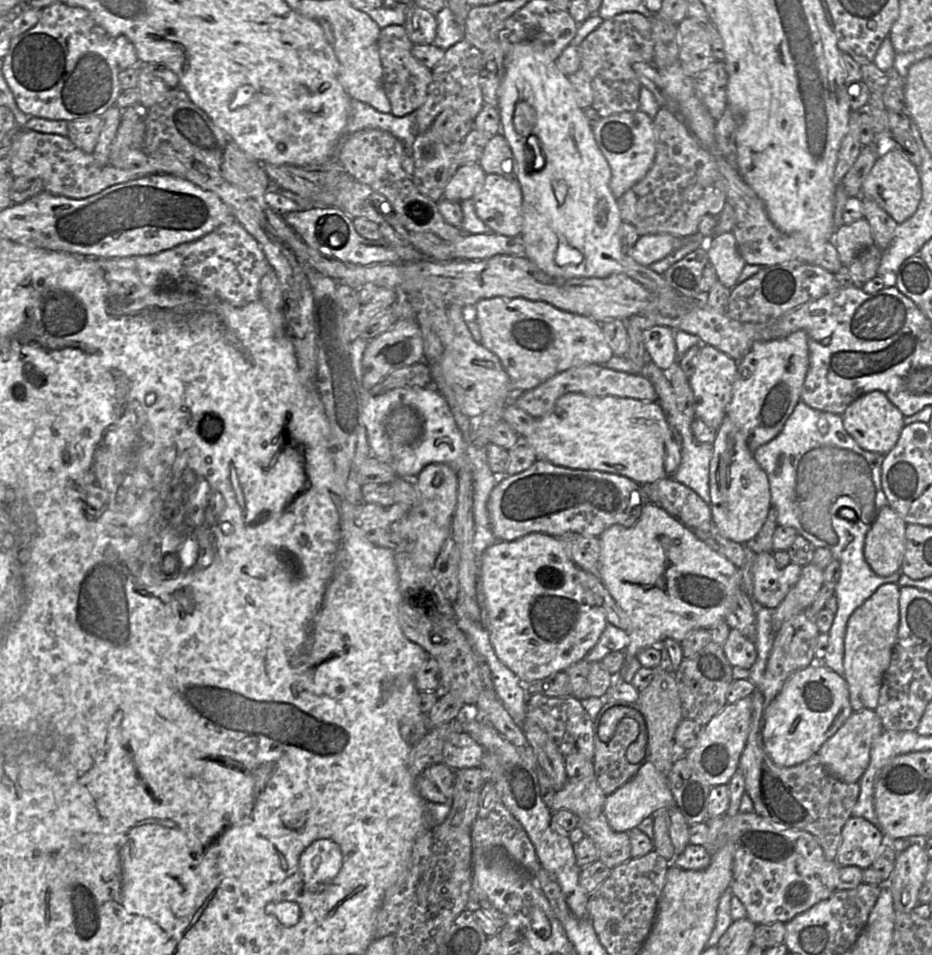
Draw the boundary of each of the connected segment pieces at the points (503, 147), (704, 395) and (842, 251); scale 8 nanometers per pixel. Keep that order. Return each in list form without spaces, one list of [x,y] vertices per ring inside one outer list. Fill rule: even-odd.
[[[502,133],[494,134],[485,146],[480,165],[486,174],[513,177],[515,160],[507,139]]]
[[[701,345],[695,371],[690,377],[690,385],[695,396],[695,416],[715,430],[718,430],[727,415],[737,368],[738,362],[727,354],[711,345]]]
[[[864,218],[844,224],[835,232],[834,245],[843,266],[849,266],[859,252],[873,244],[871,227]]]

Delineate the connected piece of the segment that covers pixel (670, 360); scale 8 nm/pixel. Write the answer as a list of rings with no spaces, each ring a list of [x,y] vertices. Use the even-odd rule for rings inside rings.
[[[654,325],[643,331],[646,351],[661,369],[669,371],[678,363],[675,330],[664,325]]]

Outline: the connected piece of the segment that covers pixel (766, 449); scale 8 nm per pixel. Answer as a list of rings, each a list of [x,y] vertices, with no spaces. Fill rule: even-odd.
[[[802,400],[796,404],[781,432],[757,448],[753,455],[768,477],[771,506],[777,511],[778,525],[795,528],[815,549],[828,548],[840,564],[840,578],[835,588],[838,609],[828,632],[829,645],[822,663],[843,677],[844,639],[850,616],[880,586],[897,583],[901,576],[900,571],[888,577],[878,576],[864,558],[865,537],[879,510],[889,505],[881,485],[884,455],[861,448],[846,432],[841,415],[813,409]]]

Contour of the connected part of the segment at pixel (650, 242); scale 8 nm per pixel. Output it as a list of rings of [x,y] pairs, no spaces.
[[[668,233],[646,234],[633,247],[626,248],[626,253],[639,264],[650,266],[680,248],[687,238]]]

